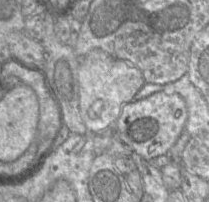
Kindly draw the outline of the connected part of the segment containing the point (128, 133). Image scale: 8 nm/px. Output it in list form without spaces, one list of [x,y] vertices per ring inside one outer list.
[[[163,91],[124,105],[116,121],[115,130],[120,139],[132,148],[133,153],[145,160],[168,154],[185,130],[188,111],[184,99],[177,93]]]

